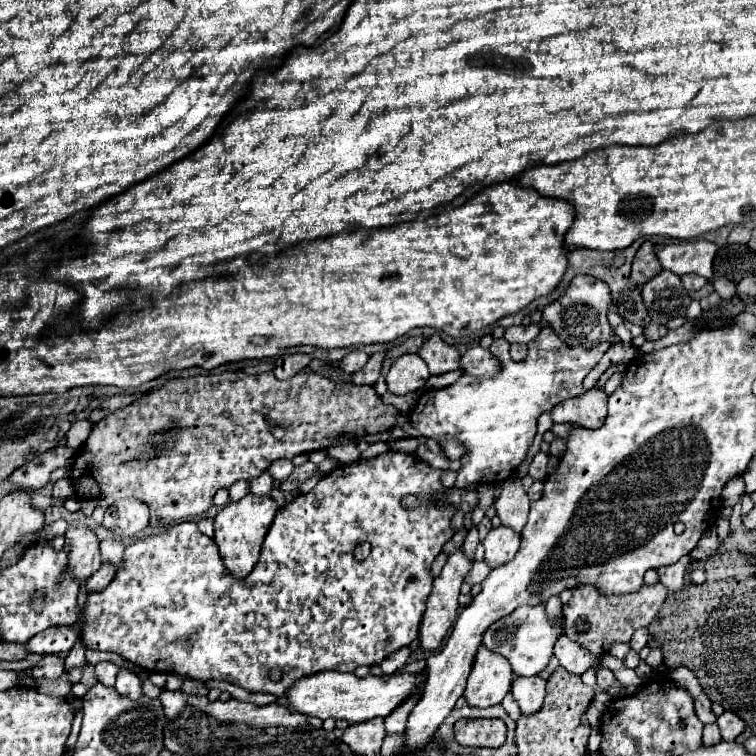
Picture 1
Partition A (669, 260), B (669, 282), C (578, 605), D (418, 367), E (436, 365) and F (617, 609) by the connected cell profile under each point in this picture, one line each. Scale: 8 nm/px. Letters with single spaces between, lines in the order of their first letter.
A
B
C F
D
E

